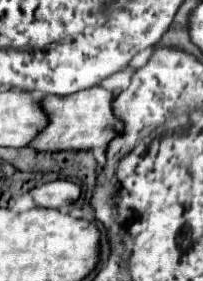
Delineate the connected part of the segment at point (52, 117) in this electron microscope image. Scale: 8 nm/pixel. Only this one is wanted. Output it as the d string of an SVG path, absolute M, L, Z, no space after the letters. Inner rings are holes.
M97 86L95 90L83 90L83 94L75 94L75 96L71 94L71 98L43 96L41 108L47 116L47 126L29 142L29 148L37 152L107 148L107 144L121 130L121 122L113 118L111 104L113 104L113 96L103 86Z

